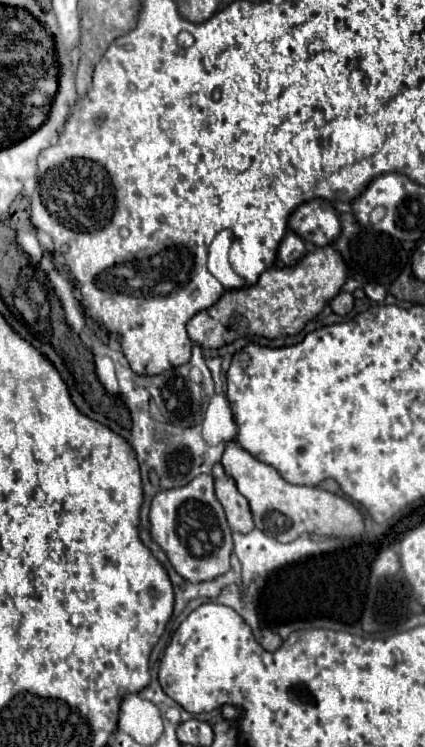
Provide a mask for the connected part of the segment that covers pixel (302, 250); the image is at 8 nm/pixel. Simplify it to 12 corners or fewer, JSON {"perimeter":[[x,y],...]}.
{"perimeter":[[288,232],[278,248],[278,258],[294,266],[306,256],[306,242]]}

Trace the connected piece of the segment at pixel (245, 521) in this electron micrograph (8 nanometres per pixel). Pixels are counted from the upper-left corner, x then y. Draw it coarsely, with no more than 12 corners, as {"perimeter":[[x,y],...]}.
{"perimeter":[[222,464],[212,470],[216,498],[234,532],[252,532],[248,500]]}

